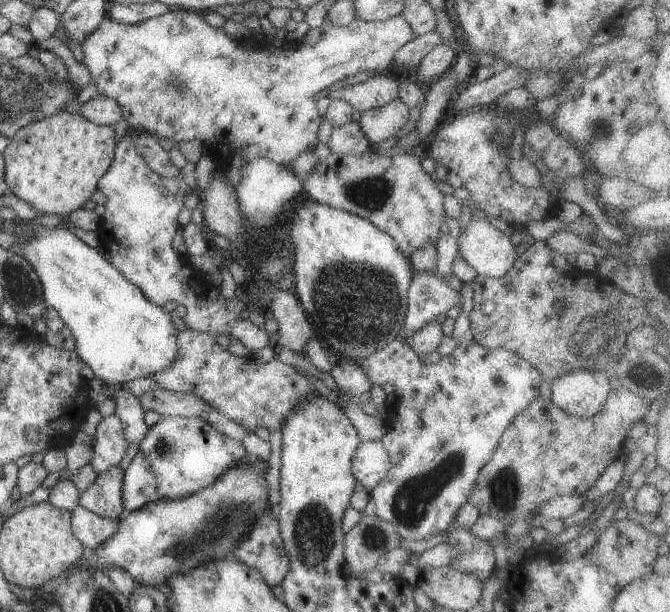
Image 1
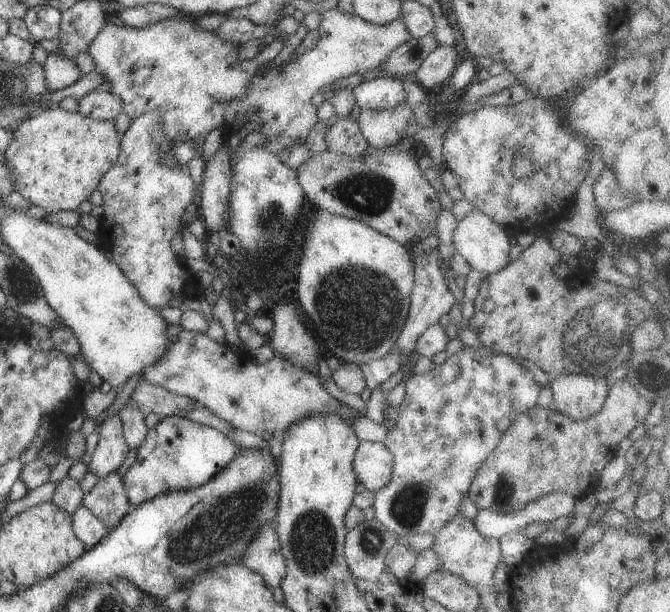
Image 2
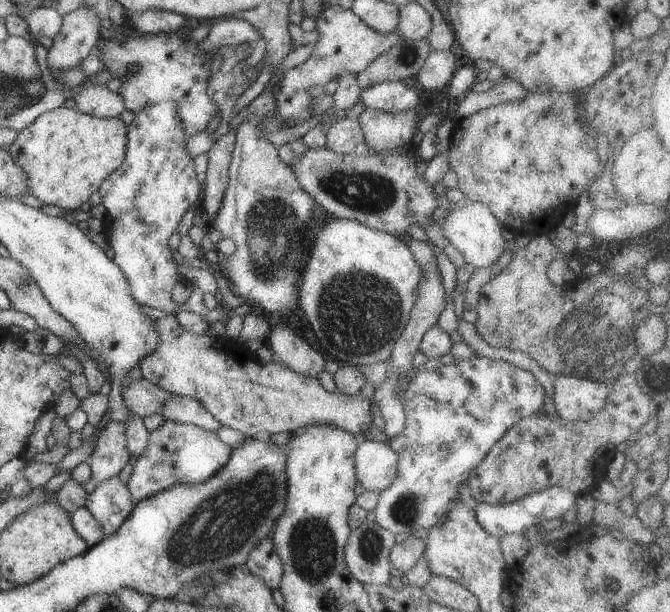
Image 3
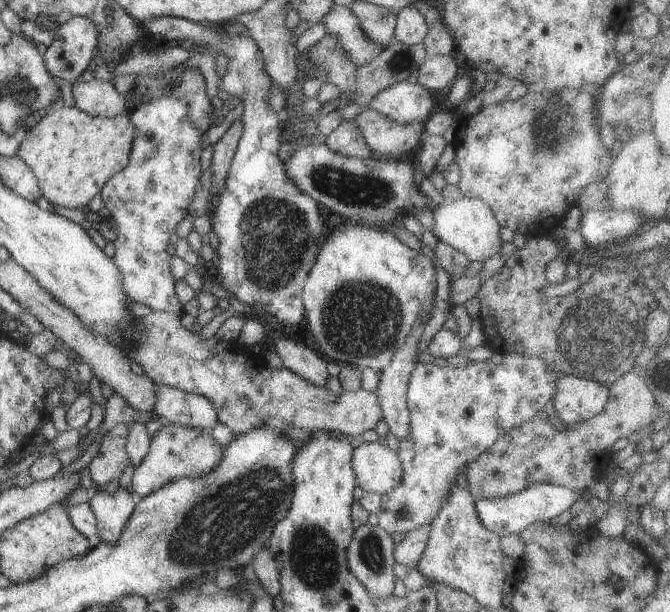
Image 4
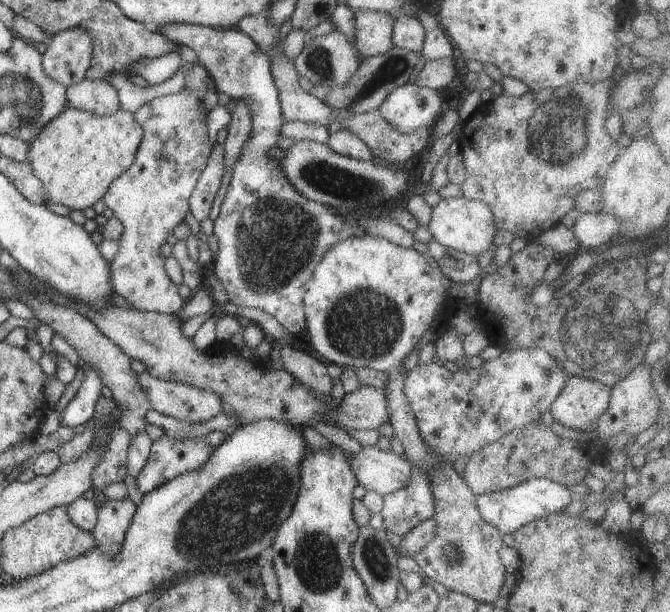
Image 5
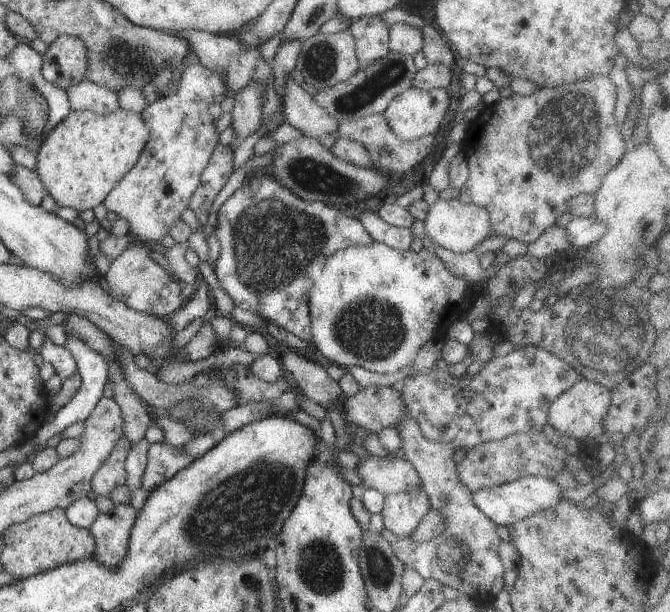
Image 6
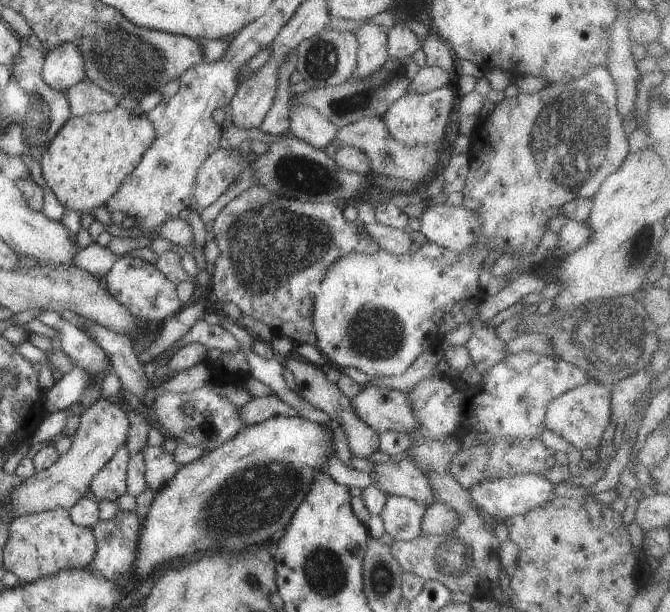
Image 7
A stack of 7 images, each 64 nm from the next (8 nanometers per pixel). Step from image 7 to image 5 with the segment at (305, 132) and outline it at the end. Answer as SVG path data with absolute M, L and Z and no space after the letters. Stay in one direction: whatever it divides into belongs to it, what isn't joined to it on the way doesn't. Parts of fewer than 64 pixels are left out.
M270 4L264 6L258 14L252 14L252 16L244 16L240 22L238 22L236 29L244 32L254 39L254 42L260 47L260 50L270 58L270 72L274 76L274 84L278 88L280 108L282 116L285 122L306 122L306 124L323 124L326 128L334 118L337 118L338 112L336 109L330 108L330 105L324 101L318 99L315 95L311 95L306 92L302 86L298 83L300 74L296 70L295 58L286 56L284 37L280 37L280 27L274 26L268 22L268 10L270 10Z

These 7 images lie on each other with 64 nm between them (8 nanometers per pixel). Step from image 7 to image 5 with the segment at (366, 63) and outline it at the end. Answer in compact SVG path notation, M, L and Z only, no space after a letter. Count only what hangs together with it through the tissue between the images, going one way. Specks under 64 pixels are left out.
M356 10L355 22L354 44L364 60L384 54L393 46L392 33L395 21L390 13L380 10Z

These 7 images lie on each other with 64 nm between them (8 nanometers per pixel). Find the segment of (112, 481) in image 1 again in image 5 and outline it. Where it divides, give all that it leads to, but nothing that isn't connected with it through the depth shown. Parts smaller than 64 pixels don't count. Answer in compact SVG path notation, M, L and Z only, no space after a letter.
M128 496L121 500L107 498L97 505L98 516L92 534L97 547L110 558L114 558L122 550L126 530L132 522L137 506Z

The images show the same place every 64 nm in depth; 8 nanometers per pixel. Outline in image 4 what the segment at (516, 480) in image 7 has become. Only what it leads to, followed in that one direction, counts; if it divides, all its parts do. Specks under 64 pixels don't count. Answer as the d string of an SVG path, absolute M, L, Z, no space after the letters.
M532 484L524 488L522 492L510 494L510 496L498 496L498 498L477 498L475 499L476 512L480 522L486 526L490 532L495 532L498 536L506 536L522 532L530 524L542 521L546 522L568 510L582 494L555 484Z

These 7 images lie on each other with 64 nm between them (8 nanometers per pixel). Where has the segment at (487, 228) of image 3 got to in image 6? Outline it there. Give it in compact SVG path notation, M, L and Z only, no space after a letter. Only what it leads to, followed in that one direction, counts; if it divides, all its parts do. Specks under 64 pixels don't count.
M441 197L430 206L430 211L424 218L424 227L426 235L430 237L434 245L453 253L467 253L490 236L491 220L484 207L476 207L473 203L464 203L460 198L449 200Z

